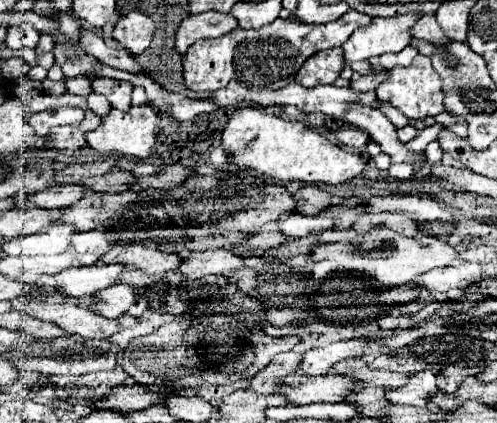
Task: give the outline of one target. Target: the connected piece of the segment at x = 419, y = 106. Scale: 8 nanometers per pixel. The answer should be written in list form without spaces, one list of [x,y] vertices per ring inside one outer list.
[[[415,56],[413,62],[407,68],[393,68],[389,80],[385,80],[377,88],[377,98],[389,102],[391,106],[399,108],[407,118],[413,120],[423,120],[425,116],[435,116],[443,112],[443,90],[441,90],[441,80],[431,68],[431,60],[427,56]]]

